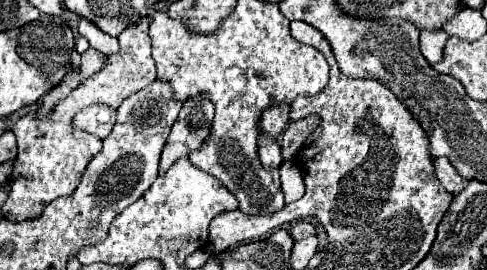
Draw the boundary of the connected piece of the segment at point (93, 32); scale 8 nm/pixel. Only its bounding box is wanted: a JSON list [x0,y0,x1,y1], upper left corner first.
[79,19,119,53]

